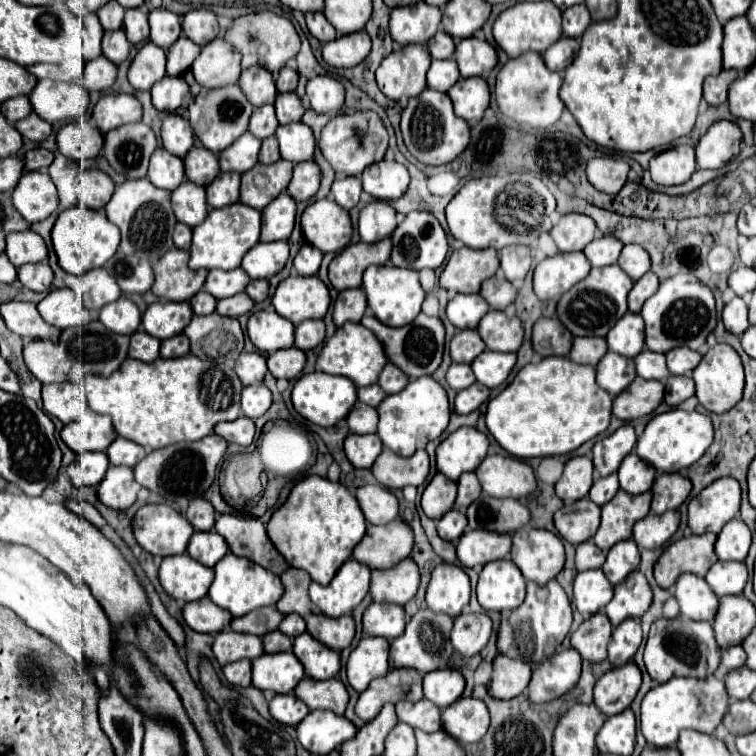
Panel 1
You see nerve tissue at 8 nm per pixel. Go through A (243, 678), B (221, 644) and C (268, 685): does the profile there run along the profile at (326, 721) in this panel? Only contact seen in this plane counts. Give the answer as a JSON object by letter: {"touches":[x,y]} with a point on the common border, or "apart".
{"A":"apart","B":"apart","C":"apart"}

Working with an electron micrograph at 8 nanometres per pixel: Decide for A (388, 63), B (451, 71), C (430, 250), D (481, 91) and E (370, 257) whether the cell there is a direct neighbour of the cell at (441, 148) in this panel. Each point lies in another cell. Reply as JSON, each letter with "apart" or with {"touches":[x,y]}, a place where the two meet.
{"A":{"touches":[419,94]},"B":{"touches":[436,90]},"C":"apart","D":{"touches":[454,111]},"E":"apart"}

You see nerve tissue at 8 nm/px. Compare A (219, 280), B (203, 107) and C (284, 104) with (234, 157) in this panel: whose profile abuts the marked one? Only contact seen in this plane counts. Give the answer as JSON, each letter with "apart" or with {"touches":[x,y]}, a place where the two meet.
{"A":"apart","B":{"touches":[233,142]},"C":"apart"}

